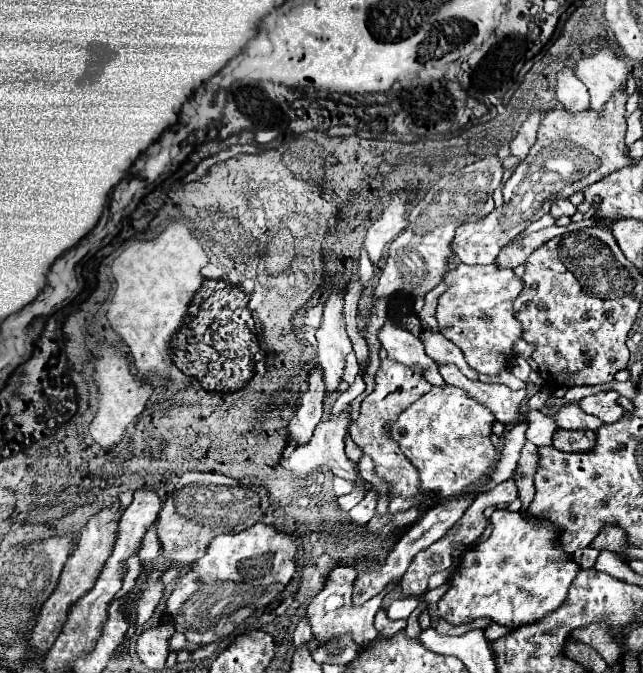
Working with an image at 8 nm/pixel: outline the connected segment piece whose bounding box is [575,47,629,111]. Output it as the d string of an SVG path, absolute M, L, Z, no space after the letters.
M597 49L575 65L575 75L585 83L591 95L591 109L601 111L611 95L627 81L627 63L613 49Z

